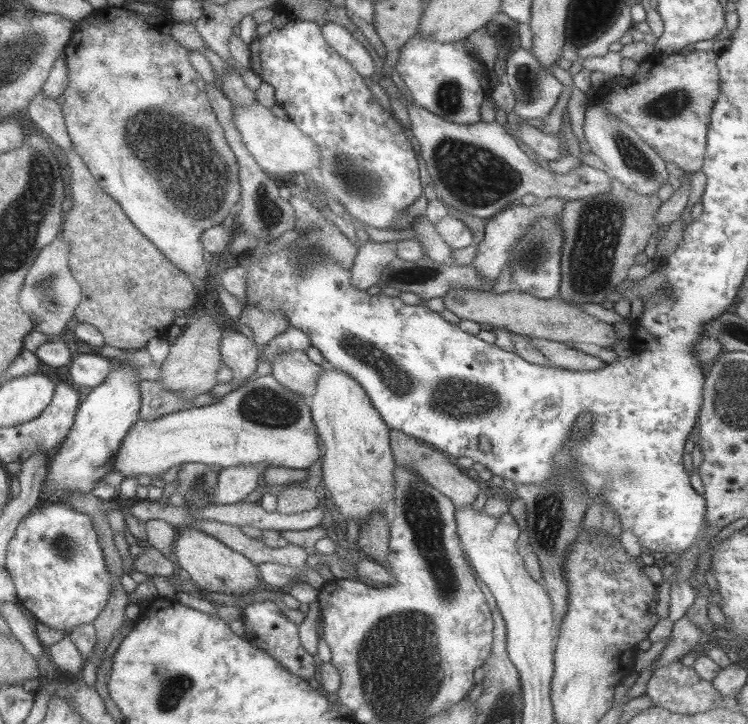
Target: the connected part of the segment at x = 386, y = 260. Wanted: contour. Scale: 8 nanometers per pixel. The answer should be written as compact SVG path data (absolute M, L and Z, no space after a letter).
M396 241L372 243L358 249L351 266L352 282L363 291L378 285L382 271L397 257Z

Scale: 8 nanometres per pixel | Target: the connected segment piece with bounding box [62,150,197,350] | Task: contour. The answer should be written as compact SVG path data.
M75 150L66 153L68 165L72 168L70 194L74 208L65 213L62 235L71 246L69 264L74 278L81 284L83 296L75 316L79 322L97 326L104 335L105 344L124 350L144 349L150 338L164 334L174 324L176 310L184 311L192 307L196 300L196 281L168 260L151 240L134 228L120 204L98 186L96 178L88 172L85 162Z

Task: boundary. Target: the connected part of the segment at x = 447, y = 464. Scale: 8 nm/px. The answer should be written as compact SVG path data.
M394 428L389 431L389 436L390 446L398 468L415 470L422 480L445 494L456 508L466 508L466 506L470 508L473 506L477 494L480 492L478 480L470 478L465 470L450 462L450 459L445 454L437 451L429 444L416 442L412 436L404 435L404 433L394 430Z

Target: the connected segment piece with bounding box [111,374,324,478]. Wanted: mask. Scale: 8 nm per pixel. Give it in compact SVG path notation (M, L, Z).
M269 374L268 376L256 378L256 380L252 380L252 382L242 385L240 388L233 390L210 406L180 410L179 412L162 416L162 418L158 418L158 420L139 419L134 426L130 428L130 432L124 436L124 440L122 440L122 444L120 444L120 452L118 452L116 460L114 460L114 462L111 464L111 468L112 471L121 472L124 478L140 476L140 474L144 474L144 476L156 476L158 474L162 475L163 473L166 473L167 470L170 470L172 466L187 462L199 462L202 464L207 464L208 466L221 466L222 468L238 465L268 463L269 466L274 465L287 466L297 469L308 469L318 458L322 457L320 454L324 448L319 448L318 443L320 441L321 440L320 437L318 437L317 428L313 423L310 401L304 399L304 397L300 397L300 395L296 394L296 392L292 392L292 390L288 391L288 388L285 388L284 385L279 384L276 379L274 379L273 374Z

